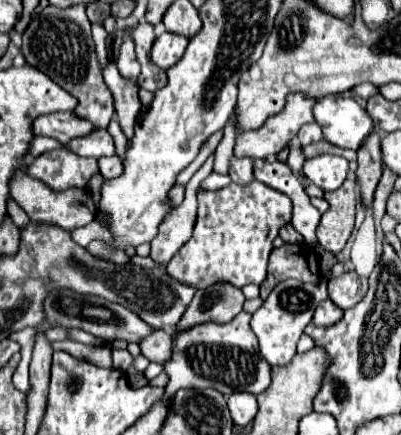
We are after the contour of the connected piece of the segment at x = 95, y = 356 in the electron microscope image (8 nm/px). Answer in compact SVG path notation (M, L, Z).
M74 340L54 342L52 346L54 346L54 350L66 350L68 354L72 354L72 356L76 356L76 358L88 360L88 362L92 362L94 366L100 366L100 368L112 368L110 346L102 346L102 348L96 348L96 346L86 346L86 344L74 342Z

